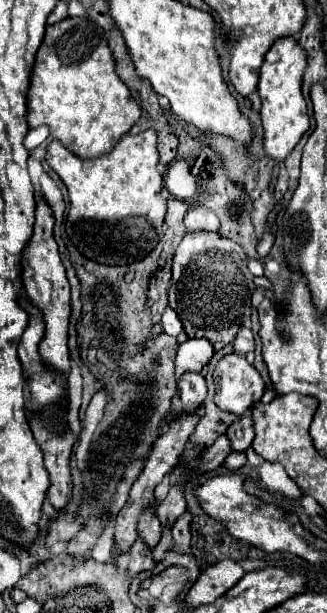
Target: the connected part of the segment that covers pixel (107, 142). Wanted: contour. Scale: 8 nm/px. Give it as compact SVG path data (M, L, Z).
M66 17L56 25L48 25L42 45L36 53L34 69L30 73L30 85L26 93L28 105L28 125L36 129L38 125L48 125L54 139L80 157L100 157L116 145L130 131L130 127L140 119L140 107L130 97L128 87L122 85L114 71L114 57L104 37L104 29L90 17Z

